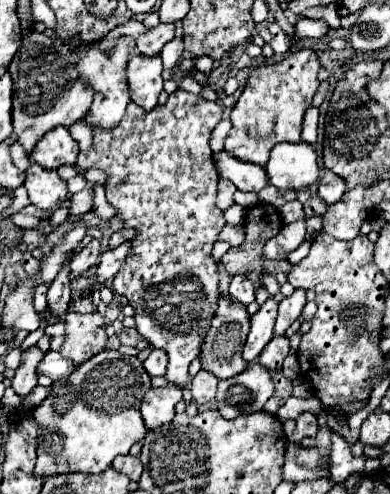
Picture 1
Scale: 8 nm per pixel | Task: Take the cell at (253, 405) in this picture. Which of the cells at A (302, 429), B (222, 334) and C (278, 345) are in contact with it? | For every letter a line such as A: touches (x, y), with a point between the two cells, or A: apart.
A: apart
B: touches (235, 374)
C: touches (263, 366)

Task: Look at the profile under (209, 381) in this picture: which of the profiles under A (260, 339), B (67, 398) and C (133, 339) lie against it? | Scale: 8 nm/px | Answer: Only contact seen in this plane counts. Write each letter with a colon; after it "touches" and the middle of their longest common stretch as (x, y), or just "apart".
A: apart
B: apart
C: apart

